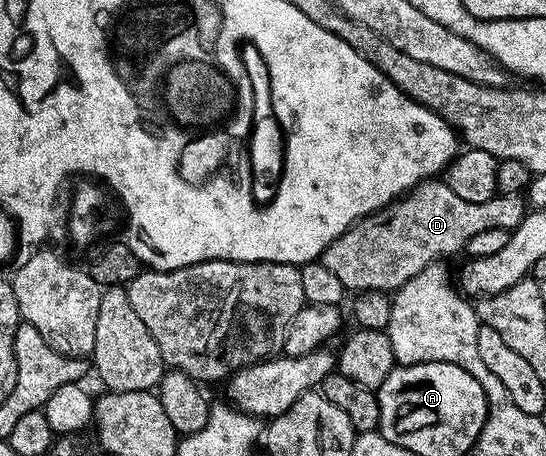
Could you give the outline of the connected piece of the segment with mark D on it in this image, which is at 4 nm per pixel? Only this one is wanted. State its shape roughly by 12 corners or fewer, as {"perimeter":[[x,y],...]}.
{"perimeter":[[421,181],[324,248],[345,290],[395,291],[517,229],[525,198]]}

